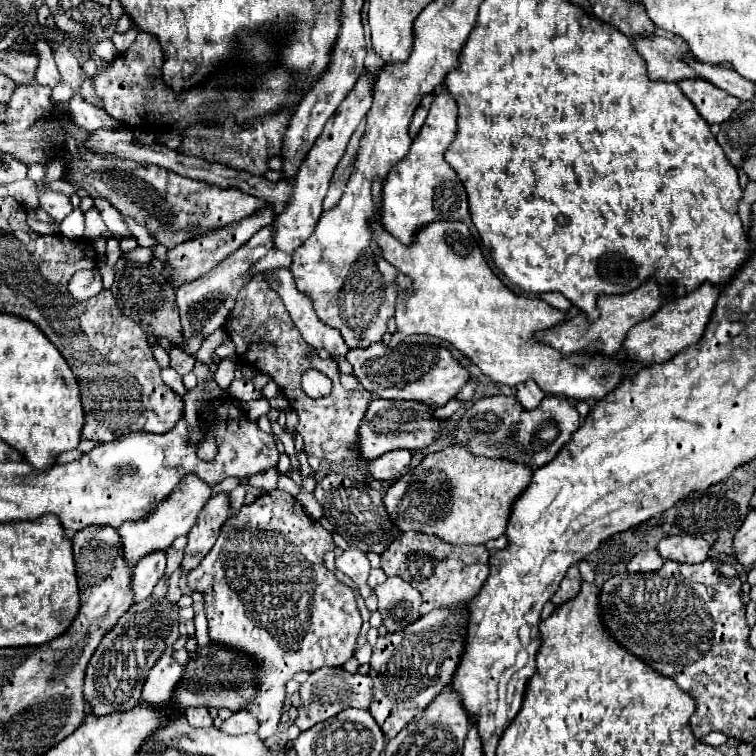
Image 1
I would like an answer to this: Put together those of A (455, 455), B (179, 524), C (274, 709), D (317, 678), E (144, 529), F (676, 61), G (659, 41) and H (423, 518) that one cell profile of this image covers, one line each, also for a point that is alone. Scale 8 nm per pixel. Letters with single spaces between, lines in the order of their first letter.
A H
B E
C
D
F G

